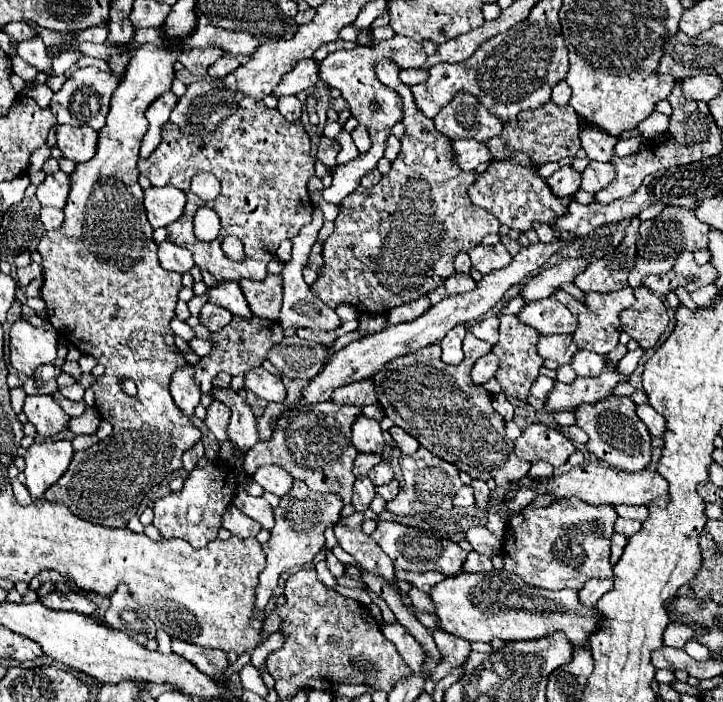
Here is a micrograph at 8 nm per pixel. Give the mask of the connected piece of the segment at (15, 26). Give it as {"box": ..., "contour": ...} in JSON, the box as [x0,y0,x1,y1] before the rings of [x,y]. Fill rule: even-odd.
{"box":[3,22,39,42],"contour":[[[11,22],[11,26],[5,26],[3,32],[7,32],[9,36],[13,36],[17,42],[31,40],[31,38],[37,38],[37,36],[39,36],[39,34],[35,32],[35,28],[27,26],[27,22]]]}

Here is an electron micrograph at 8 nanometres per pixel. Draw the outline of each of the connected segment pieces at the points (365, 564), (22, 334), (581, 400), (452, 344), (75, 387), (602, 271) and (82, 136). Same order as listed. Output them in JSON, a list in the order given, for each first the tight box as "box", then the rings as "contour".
[{"box":[335,512,397,590],"contour":[[[355,512],[347,518],[341,518],[335,524],[335,538],[339,546],[349,552],[363,570],[375,570],[379,576],[387,578],[391,586],[397,590],[397,580],[393,576],[393,562],[387,558],[387,554],[381,550],[381,546],[361,530],[363,524],[363,514]]]},{"box":[9,320,57,376],"contour":[[[25,320],[13,322],[9,330],[11,338],[11,366],[31,376],[37,366],[51,364],[57,358],[57,332],[35,328]]]},{"box":[543,366,623,414],"contour":[[[605,366],[603,374],[599,378],[577,378],[573,384],[555,382],[553,390],[547,394],[543,410],[547,414],[571,412],[581,404],[595,404],[595,402],[603,400],[615,388],[615,384],[621,380],[623,380],[623,376],[619,376],[615,370],[609,370]]]},{"box":[439,324,465,364],"contour":[[[459,324],[459,326],[451,328],[447,332],[447,336],[441,340],[441,344],[439,344],[441,350],[443,350],[441,360],[445,364],[459,364],[463,360],[463,350],[461,350],[463,338],[465,338],[465,326]]]},{"box":[59,382,85,402],"contour":[[[75,382],[72,386],[69,386],[69,388],[61,388],[59,390],[65,398],[69,398],[69,400],[75,400],[75,402],[81,402],[83,400],[85,389],[79,382]]]},{"box":[573,216,639,292],"contour":[[[635,216],[627,228],[627,236],[615,254],[607,254],[601,260],[589,264],[589,268],[575,276],[573,284],[583,292],[615,292],[627,286],[627,276],[635,262],[635,242],[637,242],[639,218]]]},{"box":[57,126,97,162],"contour":[[[57,126],[57,146],[65,158],[87,162],[97,152],[97,132],[89,126]]]}]

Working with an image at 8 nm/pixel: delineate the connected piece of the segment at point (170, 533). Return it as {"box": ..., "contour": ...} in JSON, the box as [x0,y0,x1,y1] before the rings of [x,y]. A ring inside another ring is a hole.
{"box":[153,458,235,548],"contour":[[[203,458],[203,462],[199,462],[199,466],[195,466],[195,470],[189,472],[189,478],[185,480],[185,486],[179,494],[171,492],[169,496],[155,502],[153,526],[161,532],[165,540],[181,538],[189,542],[193,548],[205,548],[211,540],[217,538],[223,510],[231,506],[235,486],[235,474],[229,468],[207,462],[207,458]]]}

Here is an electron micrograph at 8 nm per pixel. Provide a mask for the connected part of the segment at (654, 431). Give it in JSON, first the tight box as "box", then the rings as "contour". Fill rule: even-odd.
{"box":[635,404,667,436],"contour":[[[637,404],[635,412],[645,422],[647,430],[651,432],[651,436],[663,436],[667,422],[665,422],[665,418],[659,412],[655,412],[649,404]]]}

